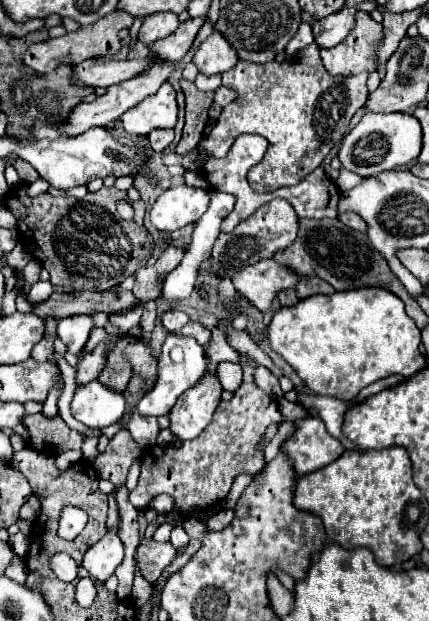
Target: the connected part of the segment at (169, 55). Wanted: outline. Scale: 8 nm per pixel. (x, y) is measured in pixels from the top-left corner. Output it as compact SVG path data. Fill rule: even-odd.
M198 17L198 19L188 19L188 21L180 23L180 27L172 35L148 45L150 53L162 61L170 61L170 63L180 61L192 47L192 41L204 21L206 21L204 17Z

